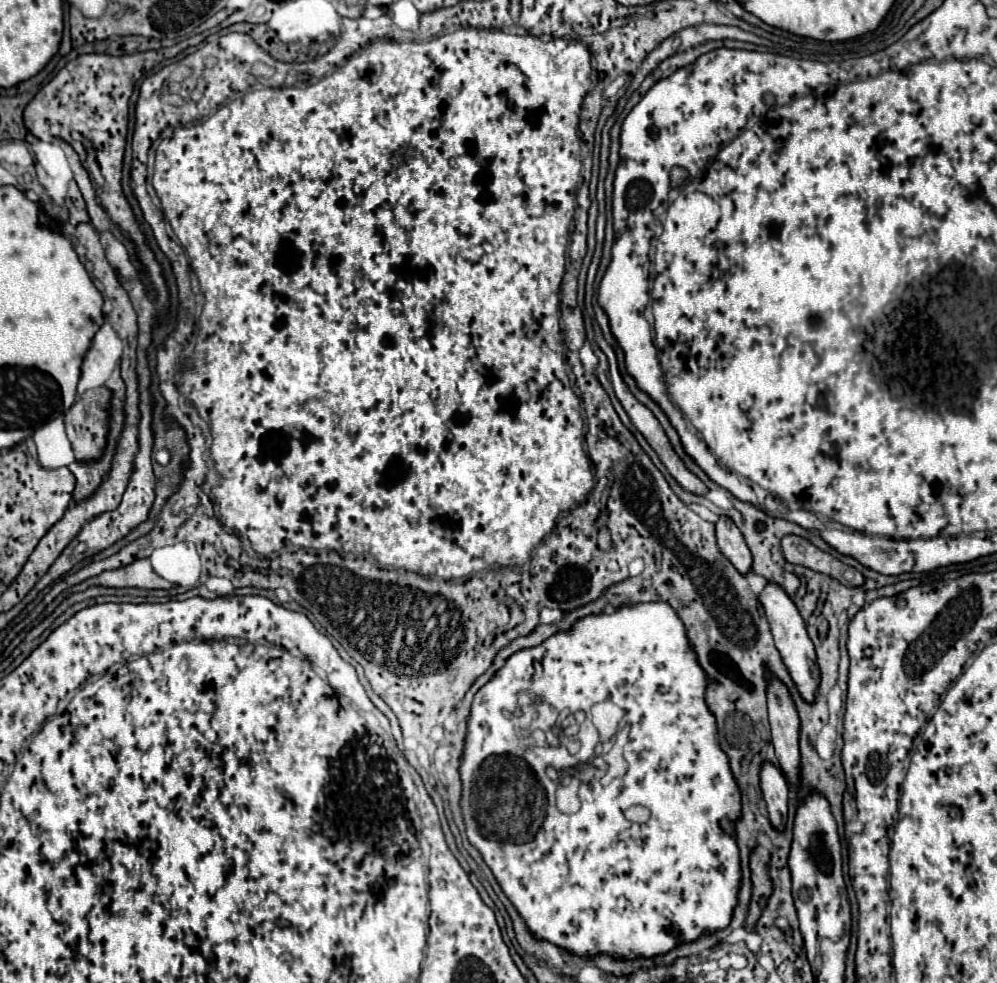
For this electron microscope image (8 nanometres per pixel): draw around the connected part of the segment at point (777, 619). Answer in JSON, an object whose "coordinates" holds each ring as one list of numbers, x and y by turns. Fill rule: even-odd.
{"coordinates":[[766,583,766,587,760,593,760,603,762,603,764,611,766,611,766,619,770,623,770,629,772,629,774,641,776,641,776,649,780,651,784,665,788,667,800,695,806,701,812,701,814,693,816,693,816,687,820,683,820,671,818,671,818,665,816,665,814,645,812,645,812,641,810,641,810,637,806,633,804,619,800,617,798,607,794,605,794,601,788,597,788,593,782,587,776,587,776,583]]}

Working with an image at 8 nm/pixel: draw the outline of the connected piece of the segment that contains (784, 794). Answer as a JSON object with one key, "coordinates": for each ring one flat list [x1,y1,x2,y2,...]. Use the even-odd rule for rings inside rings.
{"coordinates":[[764,763,764,767,760,767,760,787,772,825,776,829,784,829,788,815,788,783,784,773,776,765]]}

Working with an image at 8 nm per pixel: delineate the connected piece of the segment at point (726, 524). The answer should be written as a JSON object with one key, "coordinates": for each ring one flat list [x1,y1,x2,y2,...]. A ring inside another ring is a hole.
{"coordinates":[[718,517,714,527,716,527,718,547,722,549,724,557,740,573,748,573,750,565,752,565,752,555,750,555,750,549,746,547,746,541,744,541,740,529,734,525,734,521,730,517]]}

